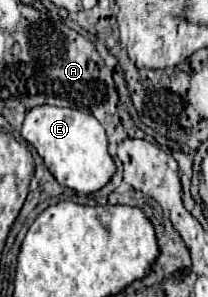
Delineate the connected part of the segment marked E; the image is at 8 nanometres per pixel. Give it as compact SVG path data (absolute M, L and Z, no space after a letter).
M49 104L35 106L23 120L21 136L39 152L57 182L69 186L75 192L93 194L101 190L115 174L115 162L107 152L105 130L91 114Z

